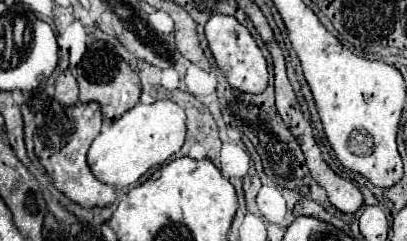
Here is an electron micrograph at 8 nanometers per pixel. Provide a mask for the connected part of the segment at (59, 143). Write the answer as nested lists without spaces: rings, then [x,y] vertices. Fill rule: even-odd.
[[[54,103],[50,111],[46,113],[44,121],[36,127],[34,131],[34,151],[44,165],[46,173],[52,177],[54,185],[74,203],[82,207],[106,207],[116,201],[116,191],[104,183],[100,183],[88,163],[86,163],[86,153],[94,137],[100,133],[102,127],[102,113],[100,105],[96,103],[76,103],[70,107],[62,107]]]

